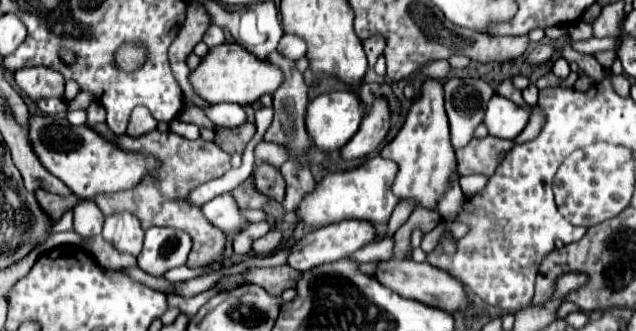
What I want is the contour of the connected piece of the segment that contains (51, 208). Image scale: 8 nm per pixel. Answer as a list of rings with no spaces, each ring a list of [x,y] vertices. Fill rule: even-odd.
[[[38,188],[35,196],[39,205],[53,223],[58,222],[70,206],[76,206],[78,203],[78,198],[74,194],[61,197],[44,190],[44,188]]]

